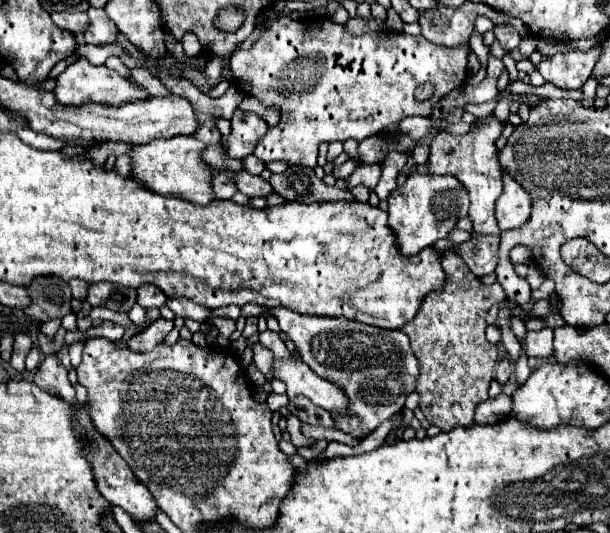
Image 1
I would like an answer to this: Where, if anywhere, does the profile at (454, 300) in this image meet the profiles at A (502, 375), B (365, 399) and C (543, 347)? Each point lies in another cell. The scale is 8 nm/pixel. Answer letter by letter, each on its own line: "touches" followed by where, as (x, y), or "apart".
A: touches (495, 366)
B: touches (414, 354)
C: apart

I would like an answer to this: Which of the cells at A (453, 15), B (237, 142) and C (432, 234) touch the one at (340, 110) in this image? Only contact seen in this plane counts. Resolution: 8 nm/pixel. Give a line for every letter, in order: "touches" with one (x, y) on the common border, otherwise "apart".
A: touches (441, 44)
B: touches (260, 138)
C: apart

